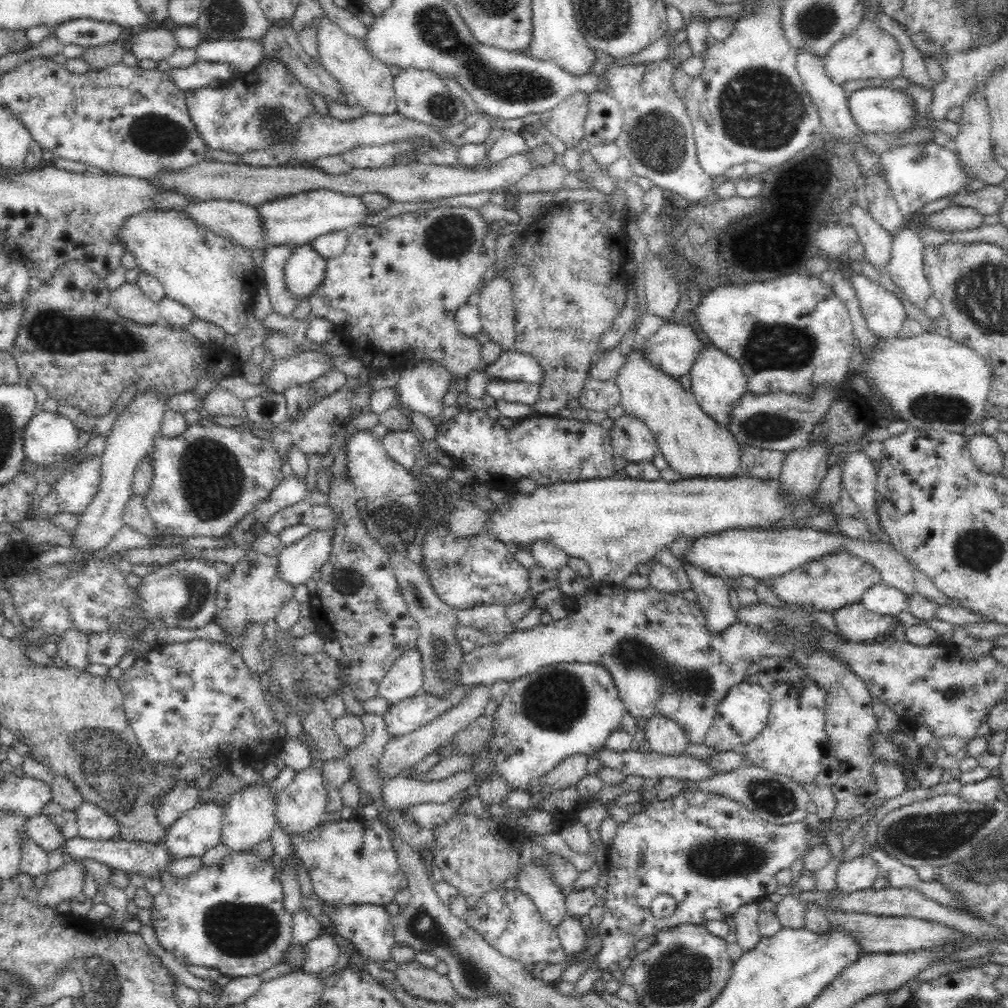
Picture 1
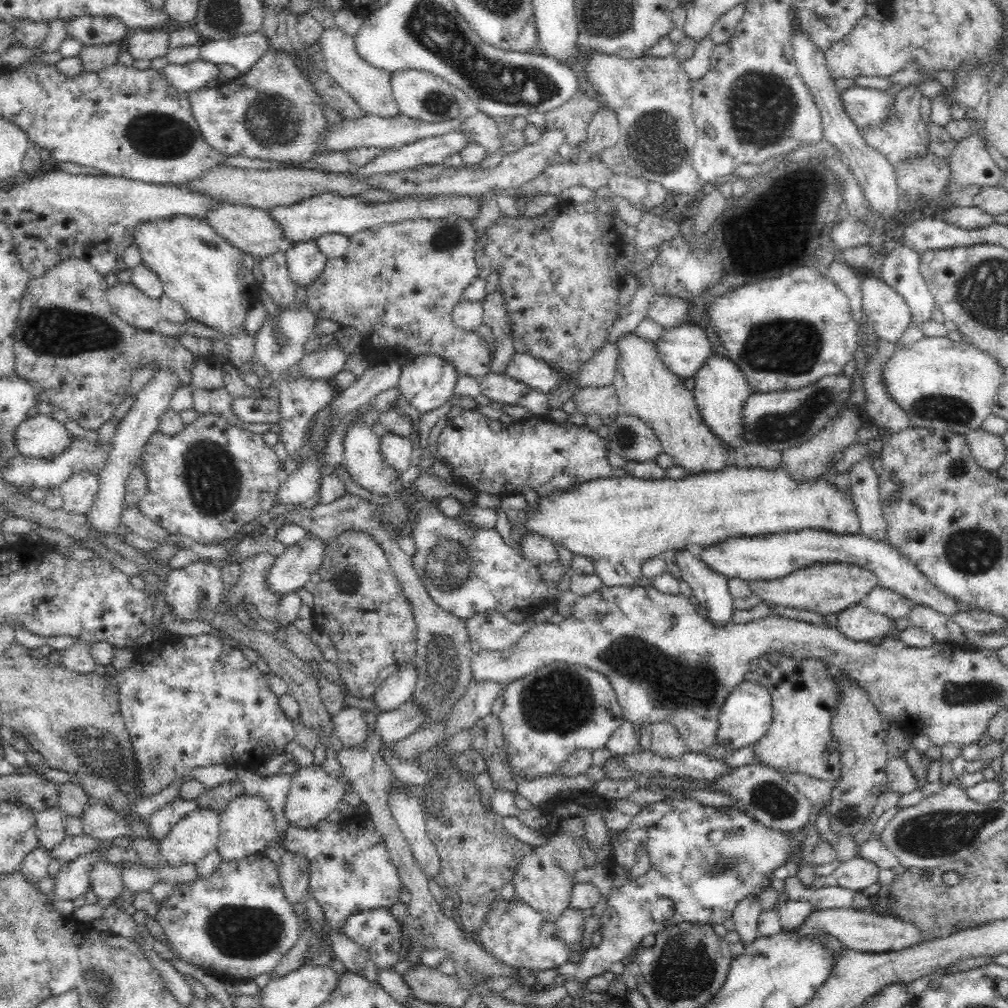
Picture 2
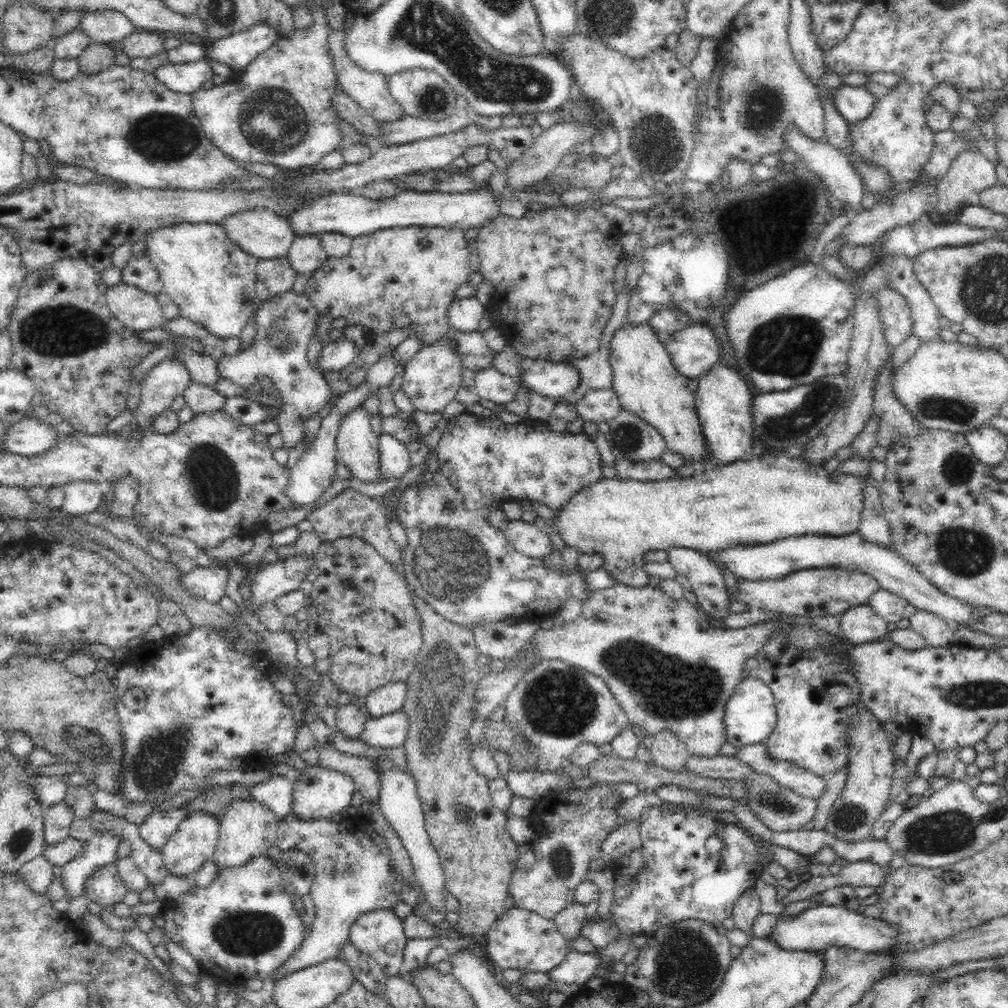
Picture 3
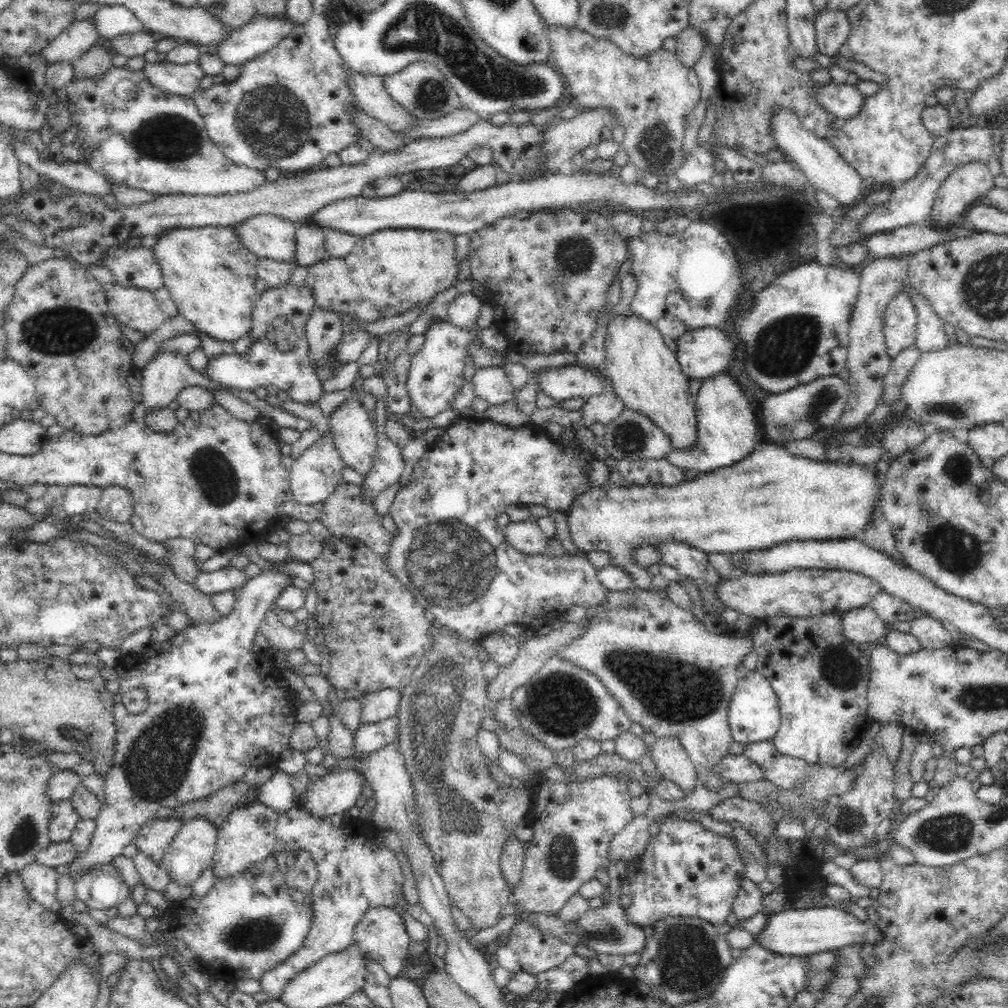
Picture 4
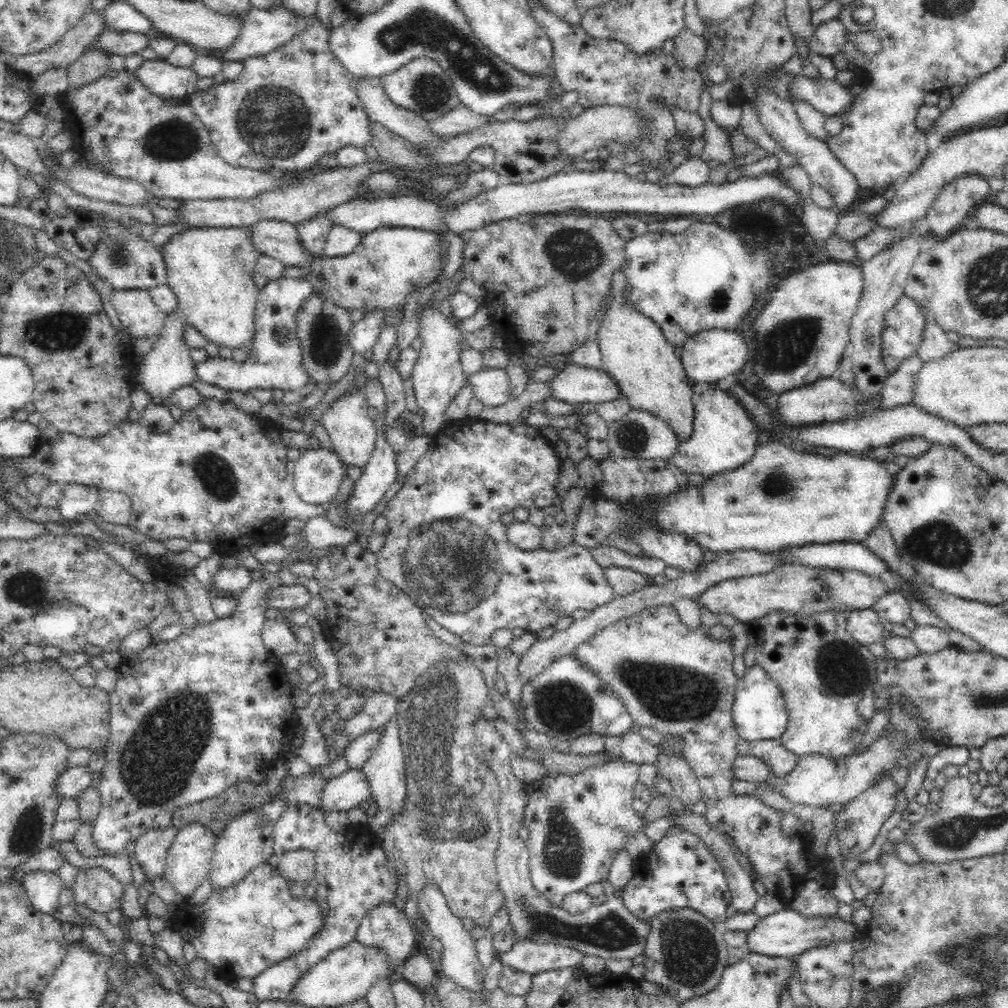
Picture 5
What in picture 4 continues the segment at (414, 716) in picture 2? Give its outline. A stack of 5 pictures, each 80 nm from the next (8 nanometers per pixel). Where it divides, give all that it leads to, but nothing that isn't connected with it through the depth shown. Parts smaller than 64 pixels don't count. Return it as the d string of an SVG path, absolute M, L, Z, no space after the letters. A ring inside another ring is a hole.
M397 717L381 720L378 724L366 724L353 732L354 755L356 760L363 760L376 750L399 738L399 721Z

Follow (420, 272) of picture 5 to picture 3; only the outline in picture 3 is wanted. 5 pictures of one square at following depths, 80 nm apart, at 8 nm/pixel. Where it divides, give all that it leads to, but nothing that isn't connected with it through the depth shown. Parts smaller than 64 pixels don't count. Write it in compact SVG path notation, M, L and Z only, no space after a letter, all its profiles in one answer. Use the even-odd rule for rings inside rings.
M412 226L408 228L386 228L373 234L368 234L364 236L358 236L353 238L352 248L350 253L347 256L342 256L342 258L333 258L329 257L328 260L318 268L318 271L312 272L307 278L307 283L305 284L305 293L310 297L312 304L317 308L319 314L326 314L327 316L336 319L339 317L345 318L348 321L348 325L362 325L366 329L366 333L369 333L369 336L373 334L383 334L392 331L393 329L402 329L404 327L414 327L414 336L420 339L422 344L432 344L436 340L448 339L451 340L452 344L455 344L455 349L458 351L458 354L461 358L462 366L465 369L473 370L474 372L481 371L484 368L492 367L495 359L495 352L486 344L484 337L482 337L480 332L471 332L464 333L452 329L449 326L447 318L447 310L450 306L450 302L454 296L454 290L460 285L464 285L467 282L468 277L471 275L470 264L472 264L473 255L472 248L466 244L464 240L465 232L459 230L458 228L452 228L447 230L446 228L420 228L418 226Z

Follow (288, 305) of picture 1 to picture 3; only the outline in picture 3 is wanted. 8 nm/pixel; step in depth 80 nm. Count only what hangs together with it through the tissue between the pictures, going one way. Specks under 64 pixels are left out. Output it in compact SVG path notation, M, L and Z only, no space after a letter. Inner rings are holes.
M287 258L260 259L257 265L257 278L266 284L270 294L276 296L293 290L296 274Z

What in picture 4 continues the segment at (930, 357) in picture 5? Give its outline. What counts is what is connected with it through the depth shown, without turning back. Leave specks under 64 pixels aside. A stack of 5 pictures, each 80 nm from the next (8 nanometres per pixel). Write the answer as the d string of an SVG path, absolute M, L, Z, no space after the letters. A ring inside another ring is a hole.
M914 293L911 296L918 316L918 332L916 332L915 346L921 353L942 350L949 345L949 338L945 334L944 324L934 313L926 297Z

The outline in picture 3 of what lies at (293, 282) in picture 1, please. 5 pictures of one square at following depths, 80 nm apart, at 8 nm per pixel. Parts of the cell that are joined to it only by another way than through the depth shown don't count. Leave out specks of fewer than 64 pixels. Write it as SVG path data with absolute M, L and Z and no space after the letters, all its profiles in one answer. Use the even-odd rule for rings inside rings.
M296 235L287 260L297 274L310 276L312 272L328 260L328 254L322 247L322 241L318 235Z

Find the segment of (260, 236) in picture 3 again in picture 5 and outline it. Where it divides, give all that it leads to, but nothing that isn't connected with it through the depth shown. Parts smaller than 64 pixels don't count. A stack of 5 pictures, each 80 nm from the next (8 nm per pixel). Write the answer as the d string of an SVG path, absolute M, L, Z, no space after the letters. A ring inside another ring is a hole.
M264 220L252 224L250 235L254 247L264 255L268 255L282 265L294 268L308 268L318 257L314 257L308 249L302 247L297 226L276 220Z

